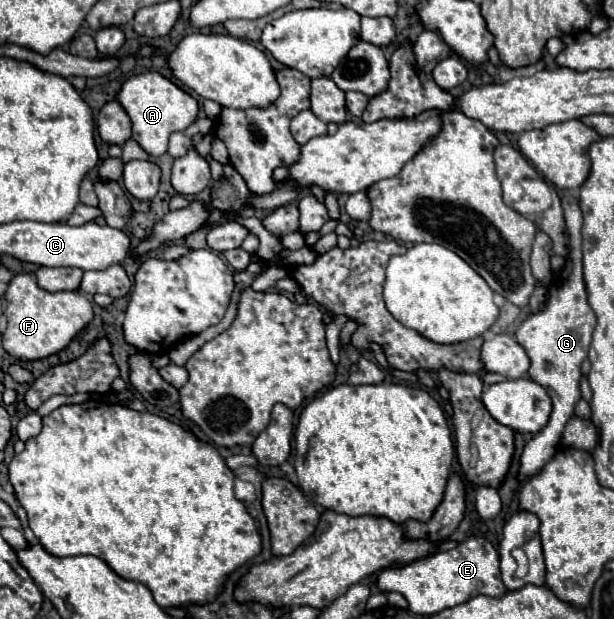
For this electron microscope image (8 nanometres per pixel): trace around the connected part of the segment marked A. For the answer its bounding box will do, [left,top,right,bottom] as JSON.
[116,72,198,156]

